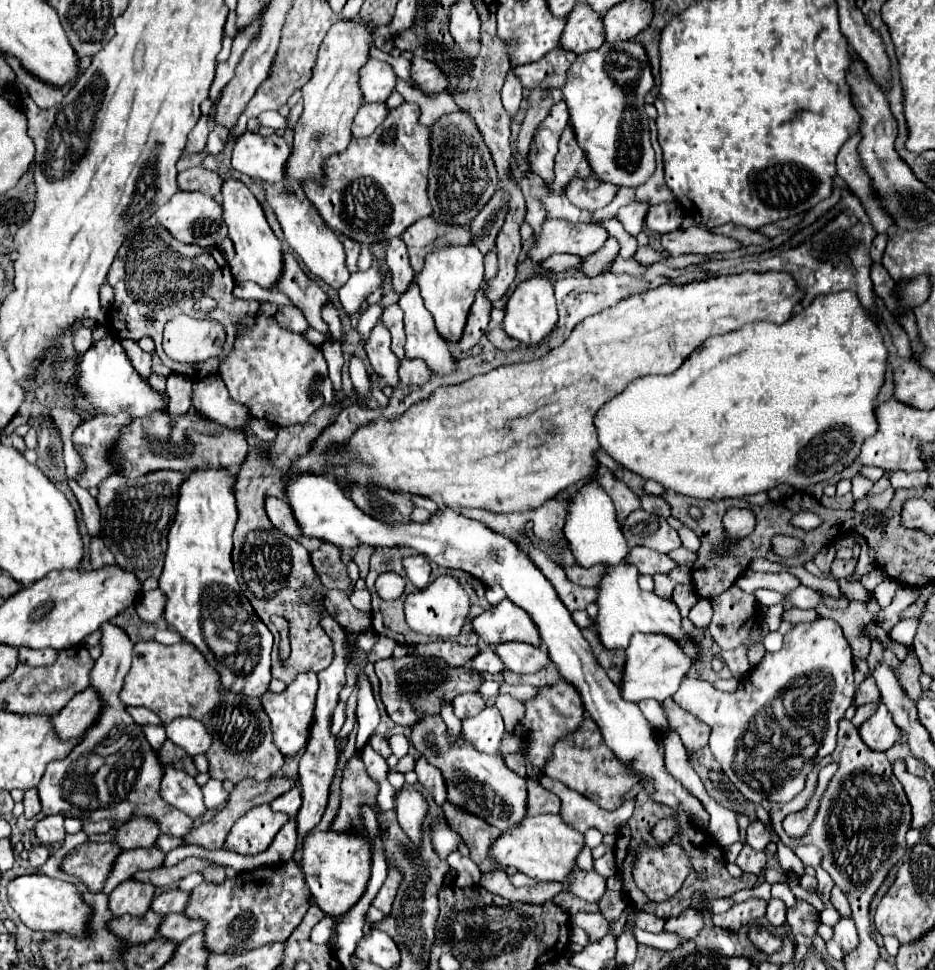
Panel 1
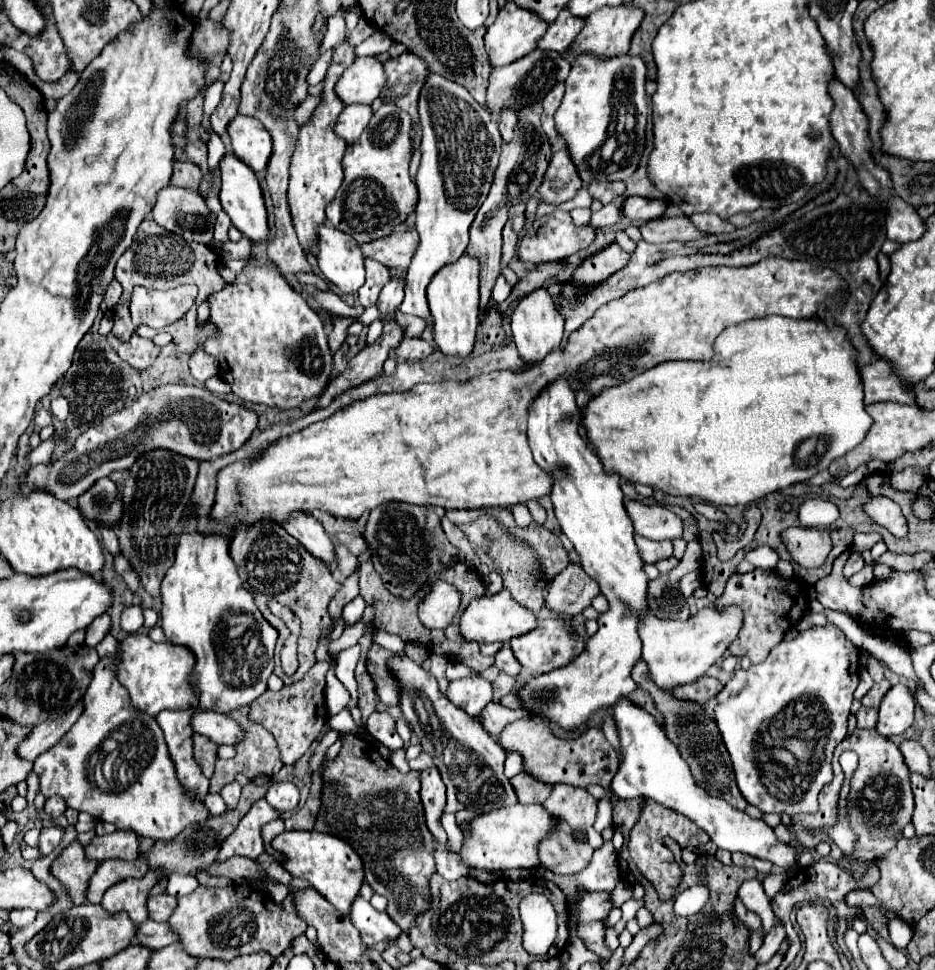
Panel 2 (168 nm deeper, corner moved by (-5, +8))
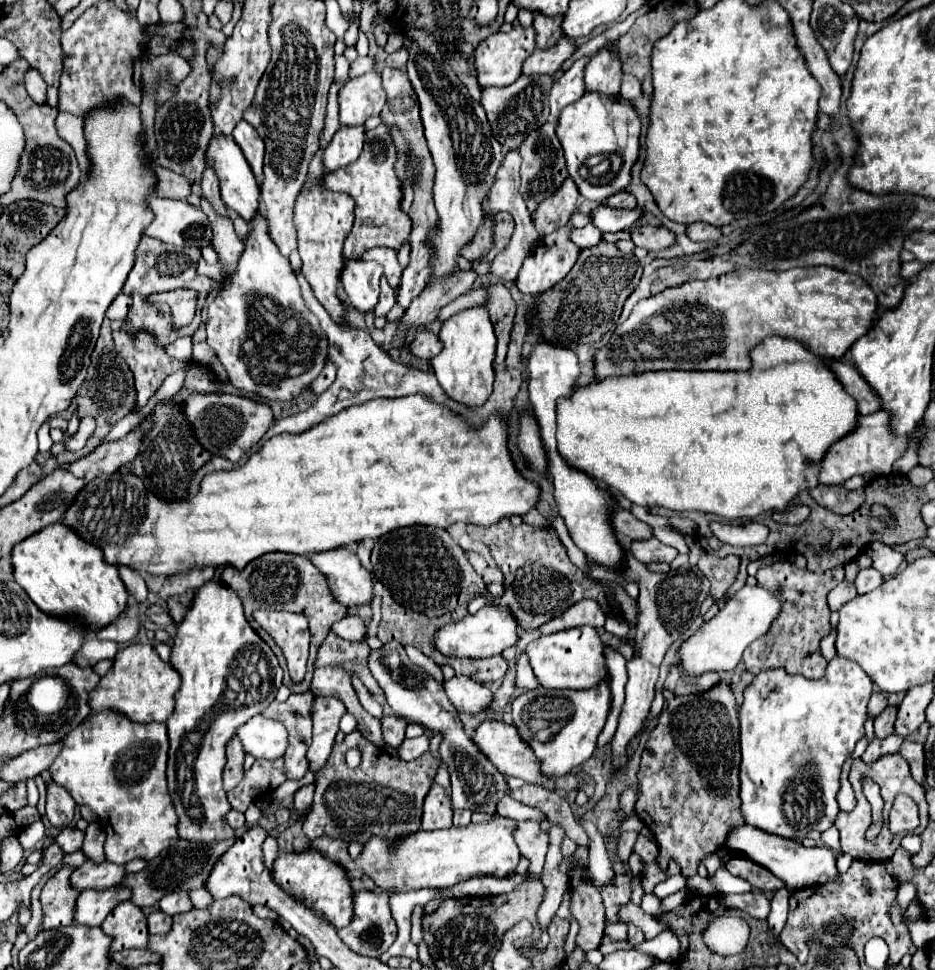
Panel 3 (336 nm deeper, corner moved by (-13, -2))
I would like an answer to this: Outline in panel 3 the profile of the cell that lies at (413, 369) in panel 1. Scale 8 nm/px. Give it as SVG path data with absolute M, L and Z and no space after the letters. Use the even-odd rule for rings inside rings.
M419 329L417 335L415 335L415 339L413 339L411 345L409 345L409 351L411 351L411 355L415 355L417 359L431 361L431 359L441 351L439 337L433 335L433 333L427 331L427 329Z

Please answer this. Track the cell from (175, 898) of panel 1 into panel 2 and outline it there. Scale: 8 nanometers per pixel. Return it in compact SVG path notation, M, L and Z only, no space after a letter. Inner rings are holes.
M167 893L149 897L149 901L147 901L149 919L153 919L157 923L165 923L169 919L169 915L175 911L175 903L177 903L177 899L167 895Z

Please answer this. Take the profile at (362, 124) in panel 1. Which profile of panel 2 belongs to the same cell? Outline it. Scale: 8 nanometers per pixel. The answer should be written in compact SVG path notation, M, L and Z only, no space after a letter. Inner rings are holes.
M347 105L335 125L335 135L345 139L347 143L355 143L359 139L359 135L365 131L365 127L369 125L373 111L369 105Z

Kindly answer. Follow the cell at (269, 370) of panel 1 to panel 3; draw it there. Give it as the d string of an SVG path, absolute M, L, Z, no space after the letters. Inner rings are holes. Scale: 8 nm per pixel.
M261 213L253 221L253 231L245 241L245 251L239 259L237 271L233 273L233 283L223 285L223 289L217 293L215 301L207 309L205 327L207 345L215 351L215 355L227 369L231 385L265 401L297 399L305 389L311 387L311 383L317 379L327 363L327 335L315 315L311 315L311 311L307 309L289 259L283 259L275 243L271 243L271 237L267 235L267 221Z

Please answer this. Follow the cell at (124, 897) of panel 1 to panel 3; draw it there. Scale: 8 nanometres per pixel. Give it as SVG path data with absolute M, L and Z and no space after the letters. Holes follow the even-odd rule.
M131 901L119 903L111 911L111 915L107 915L101 929L113 937L111 951L147 947L147 943L149 943L147 917L145 917L143 909Z

